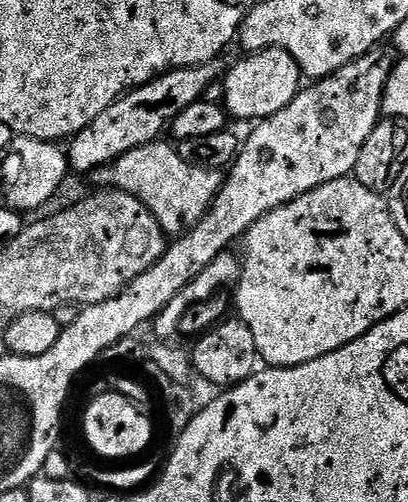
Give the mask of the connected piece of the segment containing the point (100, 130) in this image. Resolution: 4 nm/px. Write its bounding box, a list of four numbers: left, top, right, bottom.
[67,61,223,175]

